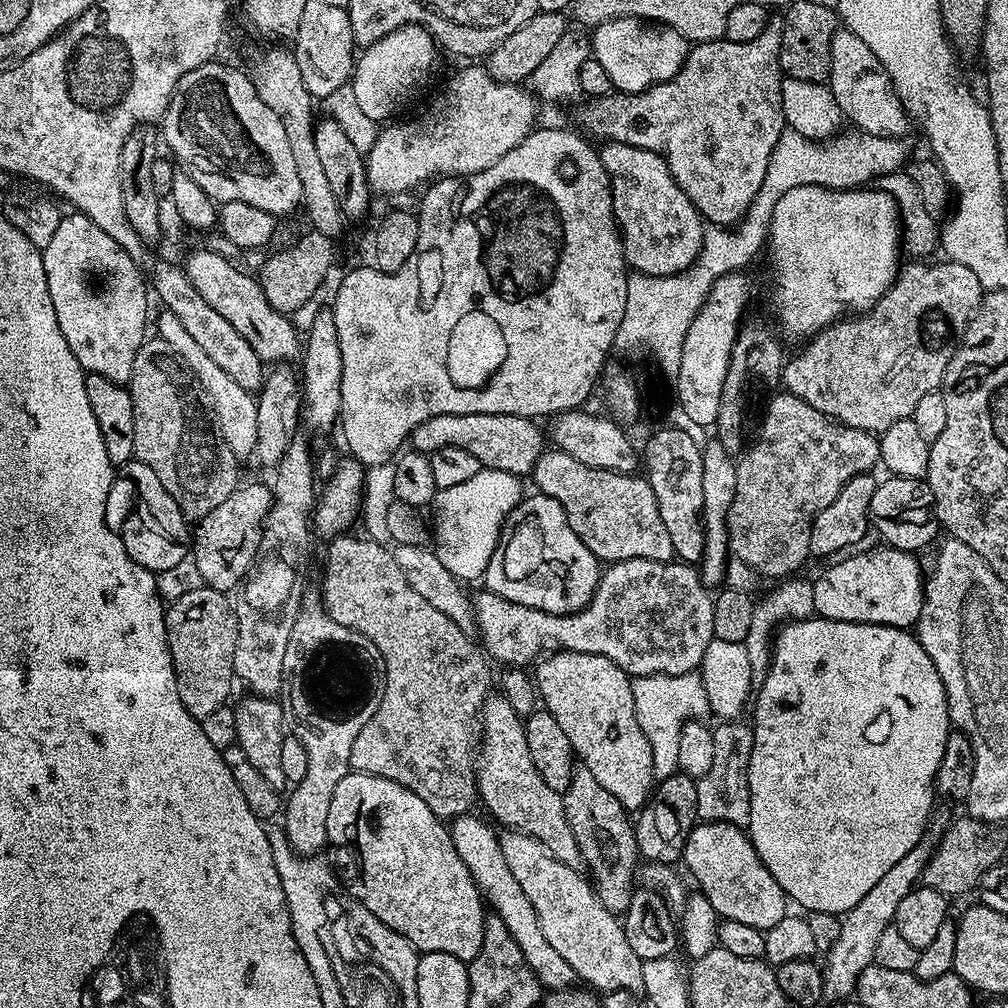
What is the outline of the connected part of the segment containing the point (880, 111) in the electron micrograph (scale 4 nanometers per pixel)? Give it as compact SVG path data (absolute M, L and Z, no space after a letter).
M845 27L832 35L828 49L832 61L826 84L833 92L843 119L848 124L852 123L849 125L853 129L866 134L903 137L910 116L892 84L890 74L884 69L882 62L878 62L874 50L870 50L870 46L866 46L866 42L862 42L862 38L858 38L858 34L854 34L851 28Z

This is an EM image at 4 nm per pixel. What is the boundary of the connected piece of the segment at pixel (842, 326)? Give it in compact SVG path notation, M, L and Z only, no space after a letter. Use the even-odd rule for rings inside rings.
M914 262L918 264L905 263L903 267L897 271L896 281L889 286L886 294L882 294L882 298L878 298L878 302L874 307L868 309L863 314L853 315L851 318L841 318L835 320L834 323L826 325L815 336L807 341L808 344L801 352L796 352L792 357L790 355L783 361L783 377L782 384L787 391L793 396L802 398L810 406L814 406L814 410L818 410L822 414L826 414L833 420L839 420L841 424L857 428L863 432L871 432L879 434L885 432L890 426L894 426L894 422L902 422L909 419L914 414L914 406L918 406L918 401L924 395L937 391L944 383L944 375L946 374L946 366L950 362L952 353L958 347L958 338L963 336L968 323L972 321L976 311L980 308L980 301L984 299L985 287L980 283L978 274L974 274L974 270L970 270L970 266L962 266L961 264L953 264L951 262L943 262L944 264L922 264L926 262Z

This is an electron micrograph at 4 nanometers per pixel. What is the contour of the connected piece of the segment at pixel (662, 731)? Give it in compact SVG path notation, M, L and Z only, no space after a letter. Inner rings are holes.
M687 672L677 676L667 676L666 674L637 676L632 680L632 693L634 694L634 710L638 718L638 726L642 726L642 734L646 734L646 738L650 742L652 775L656 778L671 776L678 769L678 738L682 734L682 726L687 720L707 717L710 712L703 678L696 672Z

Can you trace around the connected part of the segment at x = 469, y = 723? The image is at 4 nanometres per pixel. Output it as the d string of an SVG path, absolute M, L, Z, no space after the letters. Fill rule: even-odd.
M341 534L327 541L322 603L334 622L361 632L378 646L386 666L386 678L382 702L378 710L374 710L374 718L370 718L370 722L358 730L358 738L354 738L350 769L406 786L406 790L418 794L438 817L471 813L472 803L478 800L476 763L482 743L482 713L484 702L493 691L489 657L469 633L454 626L442 610L430 606L426 598L418 595L418 590L406 582L406 574L398 570L398 562L394 562L387 547L384 549L376 540L359 540L352 535Z

